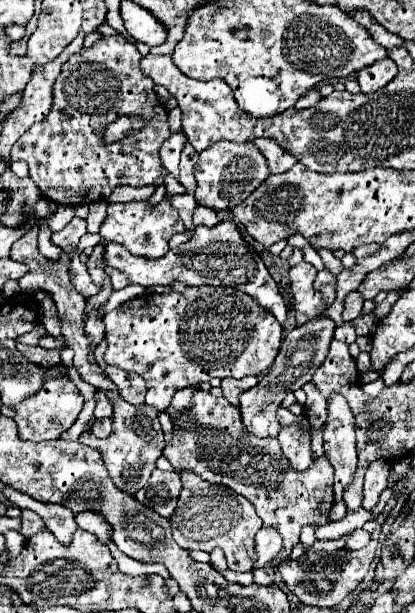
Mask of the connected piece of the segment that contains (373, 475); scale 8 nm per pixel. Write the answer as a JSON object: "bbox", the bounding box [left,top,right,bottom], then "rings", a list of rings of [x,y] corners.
{"bbox":[361,461,391,509],"rings":[[[375,461],[369,465],[367,473],[365,473],[365,497],[361,507],[363,509],[373,509],[379,501],[381,491],[387,487],[387,475],[389,475],[391,463],[389,461]]]}

